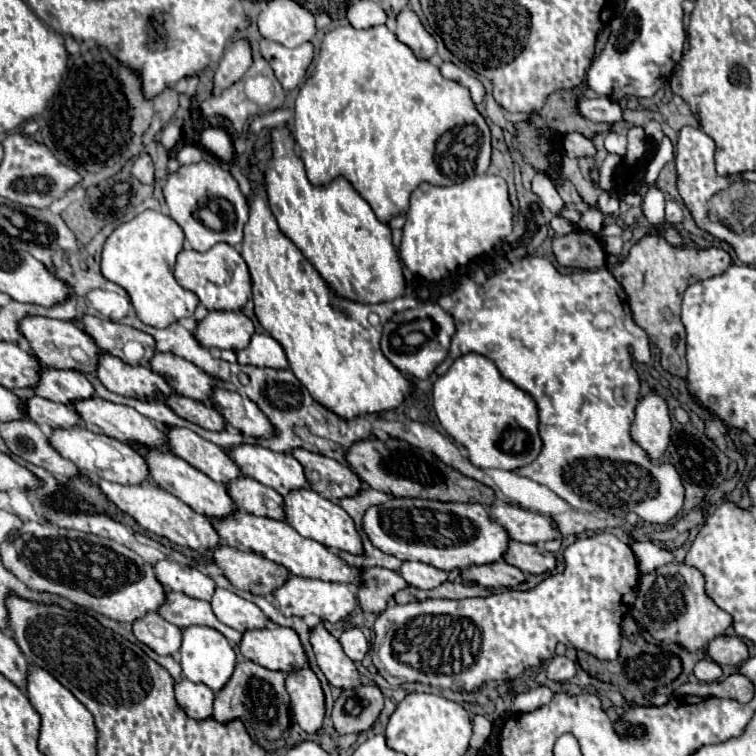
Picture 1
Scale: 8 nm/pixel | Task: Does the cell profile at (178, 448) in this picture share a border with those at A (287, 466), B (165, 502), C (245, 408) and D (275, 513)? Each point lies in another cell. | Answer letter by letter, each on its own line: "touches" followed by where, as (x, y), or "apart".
A: touches (236, 463)
B: apart
C: apart
D: touches (235, 479)

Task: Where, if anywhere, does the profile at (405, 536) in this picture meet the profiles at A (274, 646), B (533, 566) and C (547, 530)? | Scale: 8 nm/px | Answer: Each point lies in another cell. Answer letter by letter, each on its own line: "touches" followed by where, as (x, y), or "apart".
A: apart
B: touches (507, 549)
C: touches (499, 523)

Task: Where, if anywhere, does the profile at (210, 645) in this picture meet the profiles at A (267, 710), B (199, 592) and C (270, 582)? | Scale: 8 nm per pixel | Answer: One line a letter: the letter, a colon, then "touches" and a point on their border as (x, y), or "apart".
A: touches (229, 679)
B: apart
C: apart

